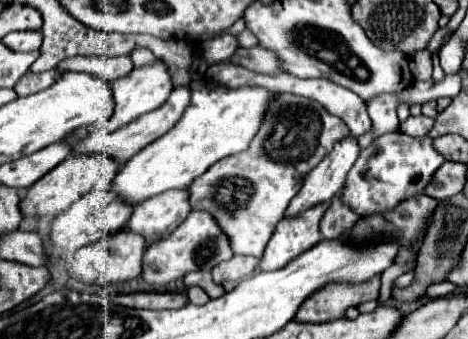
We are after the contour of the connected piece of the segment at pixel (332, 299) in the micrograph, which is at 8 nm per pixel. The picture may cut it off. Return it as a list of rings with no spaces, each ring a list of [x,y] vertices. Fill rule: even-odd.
[[[380,275],[360,285],[332,283],[316,291],[316,295],[310,295],[308,301],[300,305],[296,319],[304,323],[326,323],[326,321],[340,319],[344,317],[344,311],[348,307],[356,307],[364,301],[376,301],[378,289],[380,289]]]

